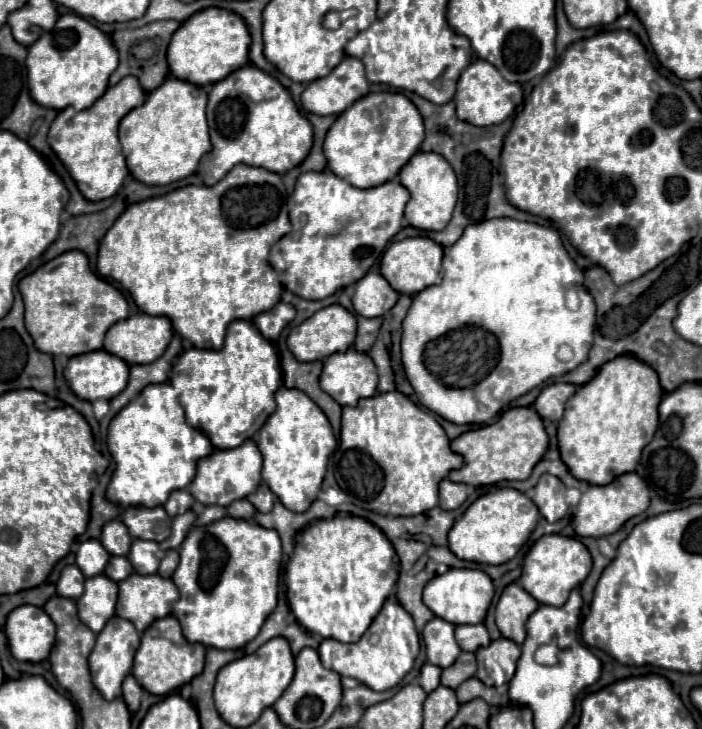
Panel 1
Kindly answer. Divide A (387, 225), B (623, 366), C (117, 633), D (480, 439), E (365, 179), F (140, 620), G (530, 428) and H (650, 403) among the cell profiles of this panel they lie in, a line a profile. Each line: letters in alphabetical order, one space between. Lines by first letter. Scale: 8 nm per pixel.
A
B H
C
D G
E
F

